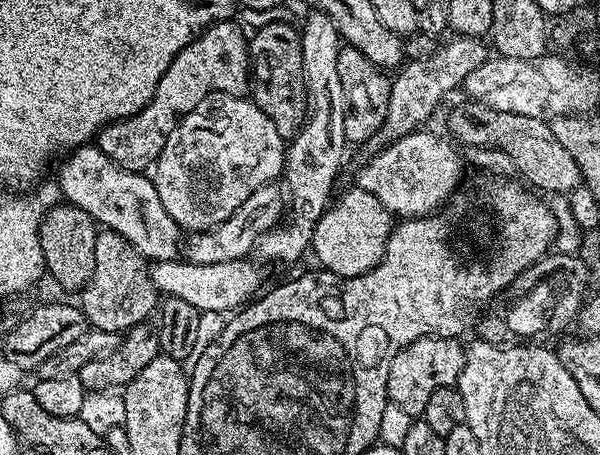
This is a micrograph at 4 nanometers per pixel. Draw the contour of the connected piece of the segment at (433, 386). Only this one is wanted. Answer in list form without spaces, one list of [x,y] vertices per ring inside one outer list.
[[[423,336],[403,348],[390,362],[388,398],[413,418],[419,417],[430,402],[430,394],[439,388],[451,388],[459,381],[464,365],[465,345],[456,338]]]

